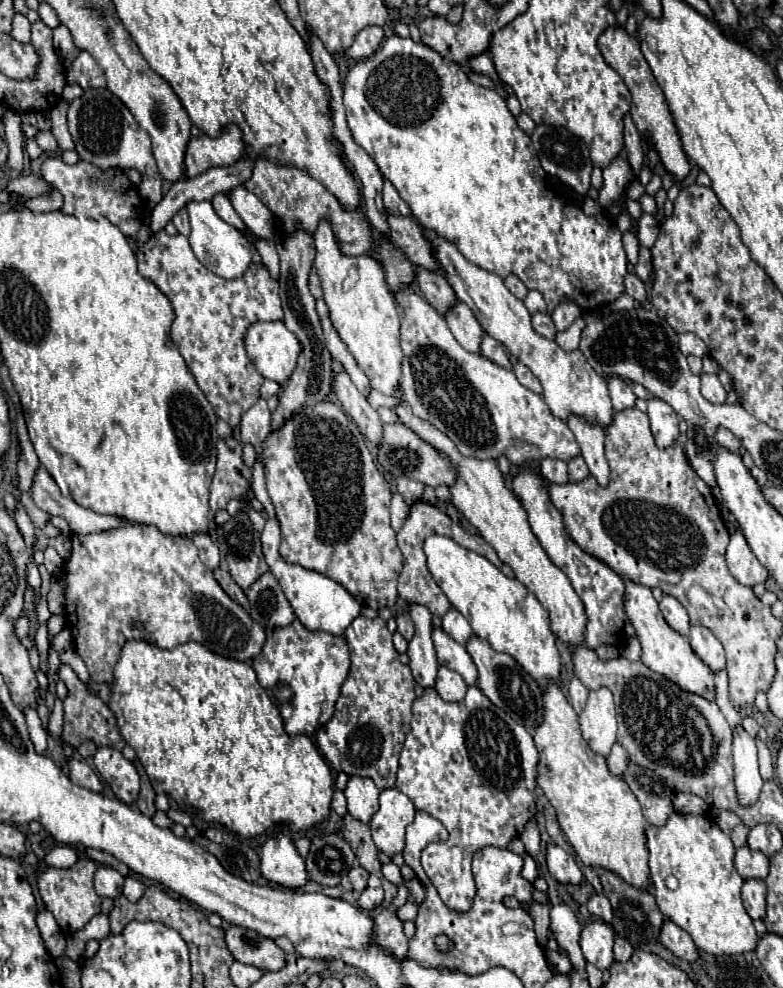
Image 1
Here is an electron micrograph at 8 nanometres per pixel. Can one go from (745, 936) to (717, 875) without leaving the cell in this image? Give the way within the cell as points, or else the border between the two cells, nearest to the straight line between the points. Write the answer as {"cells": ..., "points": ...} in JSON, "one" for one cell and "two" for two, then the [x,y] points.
{"cells":"one","points":[[735,929],[724,882]]}

